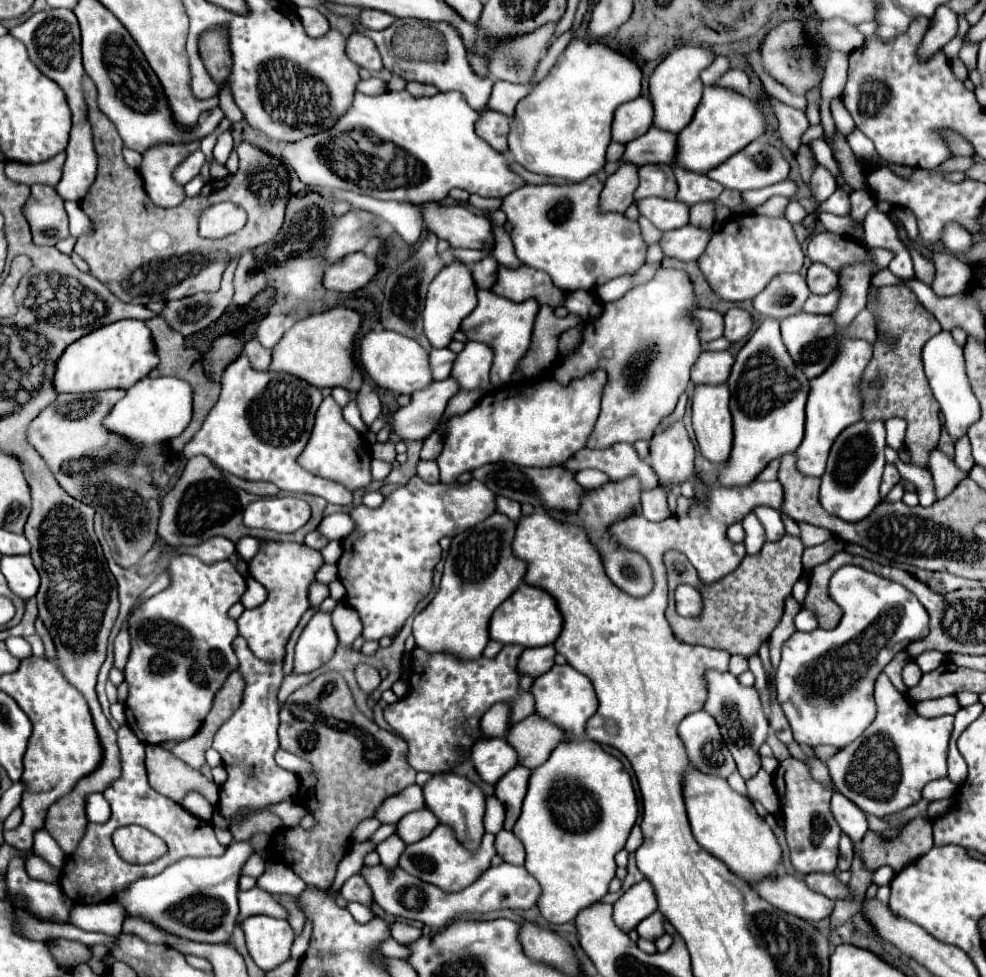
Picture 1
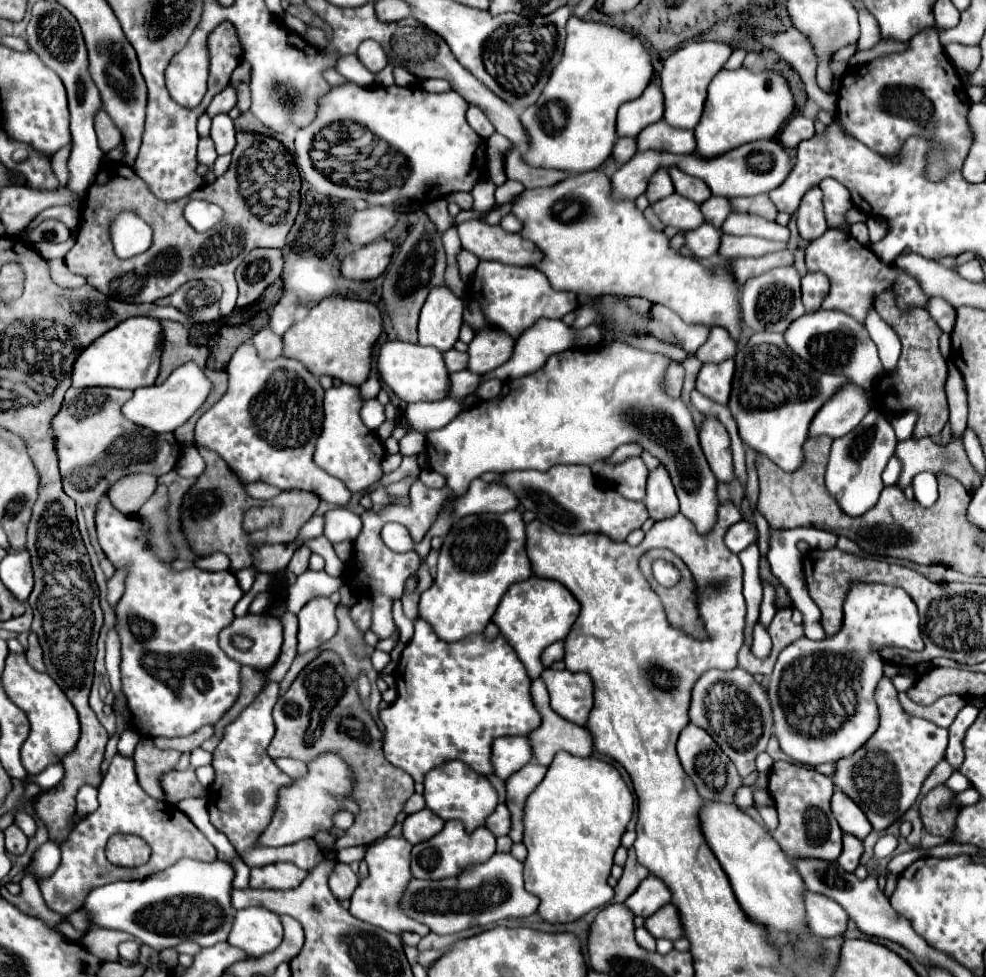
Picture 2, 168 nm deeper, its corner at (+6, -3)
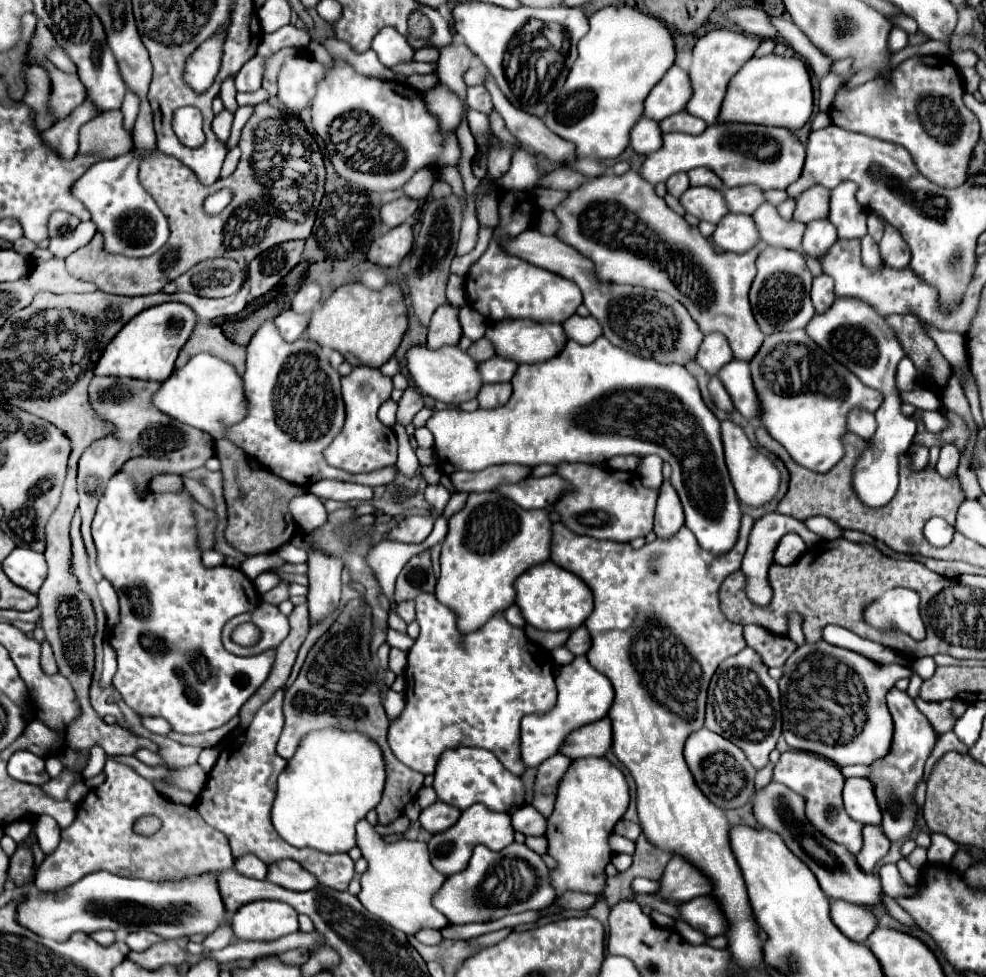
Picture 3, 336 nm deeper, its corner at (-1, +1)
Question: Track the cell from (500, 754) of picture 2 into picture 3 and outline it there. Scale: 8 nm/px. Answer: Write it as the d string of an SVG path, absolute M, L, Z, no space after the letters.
M575 657L573 663L561 669L557 677L557 689L559 689L559 697L549 713L527 715L521 723L521 757L527 767L539 767L545 759L553 757L571 731L587 723L593 723L597 719L603 719L609 713L613 701L611 681L603 673L593 669L587 657Z

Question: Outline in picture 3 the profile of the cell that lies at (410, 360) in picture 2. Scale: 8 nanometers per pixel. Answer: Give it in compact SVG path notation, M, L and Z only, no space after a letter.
M413 347L407 353L407 371L411 375L411 381L415 383L415 387L421 393L431 395L437 401L443 401L443 403L455 405L455 407L465 401L477 399L479 389L483 387L479 363L473 361L459 347L441 347L437 351L431 351L427 347Z

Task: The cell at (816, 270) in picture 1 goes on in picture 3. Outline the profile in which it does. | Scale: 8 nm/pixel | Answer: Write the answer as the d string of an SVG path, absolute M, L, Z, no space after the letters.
M821 275L813 279L811 299L813 299L813 307L817 313L825 313L833 305L835 293L833 293L833 279L829 275Z

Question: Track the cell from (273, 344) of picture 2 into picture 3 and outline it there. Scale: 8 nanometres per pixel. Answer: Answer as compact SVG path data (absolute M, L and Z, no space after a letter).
M289 309L289 311L283 311L275 317L275 325L279 327L285 341L291 343L291 341L299 339L305 333L305 329L309 325L309 319L311 319L309 315L299 315L293 309Z

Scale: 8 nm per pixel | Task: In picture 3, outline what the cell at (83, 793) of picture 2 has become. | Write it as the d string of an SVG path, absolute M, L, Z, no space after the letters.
M93 747L91 749L91 759L89 759L89 765L85 767L83 771L83 777L95 777L101 773L103 765L105 765L105 759L107 759L107 753L101 749L101 747Z

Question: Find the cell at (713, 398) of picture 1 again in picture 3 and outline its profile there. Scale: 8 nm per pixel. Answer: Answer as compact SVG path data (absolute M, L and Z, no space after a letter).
M733 421L721 423L721 437L723 437L723 445L725 445L725 461L727 461L729 475L731 475L739 501L749 507L767 505L777 495L779 483L781 483L781 473L775 467L775 463L767 457L767 453L763 453L761 449L755 449L753 443L747 439L743 427L735 425Z

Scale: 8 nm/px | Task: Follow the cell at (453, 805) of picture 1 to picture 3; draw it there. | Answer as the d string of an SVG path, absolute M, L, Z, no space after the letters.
M457 747L445 751L437 763L433 789L443 803L449 803L461 811L473 803L483 803L491 811L515 813L519 807L523 807L525 799L525 785L521 777L509 773L491 751L481 747Z

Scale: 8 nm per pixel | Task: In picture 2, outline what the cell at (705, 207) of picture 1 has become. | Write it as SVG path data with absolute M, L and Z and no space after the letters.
M710 197L710 201L704 201L700 205L700 209L702 209L702 215L704 215L706 223L712 223L714 227L720 227L732 211L726 197Z

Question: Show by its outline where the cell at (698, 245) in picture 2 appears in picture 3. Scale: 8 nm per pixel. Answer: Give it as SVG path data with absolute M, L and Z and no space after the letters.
M729 213L717 225L713 233L713 243L723 251L745 253L757 247L761 243L761 237L757 233L757 225L751 215Z

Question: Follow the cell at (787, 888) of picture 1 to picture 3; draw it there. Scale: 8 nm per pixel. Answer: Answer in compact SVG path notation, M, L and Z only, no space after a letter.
M839 899L831 901L831 919L843 935L857 943L865 943L867 937L877 929L877 917L867 907Z

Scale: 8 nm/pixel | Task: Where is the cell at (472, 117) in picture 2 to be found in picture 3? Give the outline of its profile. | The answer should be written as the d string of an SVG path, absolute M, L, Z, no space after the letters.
M467 87L467 107L477 109L481 113L491 113L493 111L493 103L489 97L489 91L485 87Z

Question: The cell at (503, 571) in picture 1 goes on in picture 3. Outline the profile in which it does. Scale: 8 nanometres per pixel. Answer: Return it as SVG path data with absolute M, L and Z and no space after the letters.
M497 491L469 493L461 511L449 517L449 533L441 541L441 575L435 587L437 599L459 615L459 629L471 633L489 617L515 603L515 579L529 567L551 557L551 519L547 509L525 511Z

